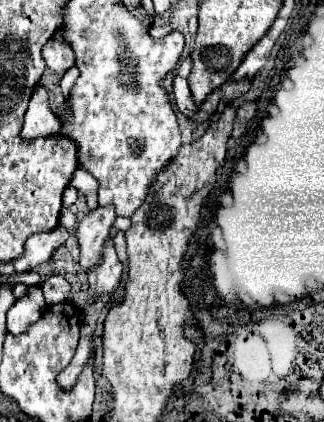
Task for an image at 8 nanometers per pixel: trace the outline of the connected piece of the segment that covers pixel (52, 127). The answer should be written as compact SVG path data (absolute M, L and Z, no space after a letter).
M37 86L37 90L31 96L27 114L25 114L25 124L21 130L21 136L25 140L33 140L39 136L55 136L61 130L61 122L57 122L57 116L49 108L47 100L47 88Z

